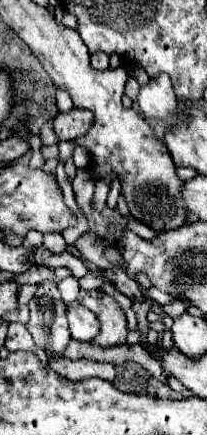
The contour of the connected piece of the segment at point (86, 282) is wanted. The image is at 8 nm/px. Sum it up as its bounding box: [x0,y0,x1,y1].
[78,271,109,291]

